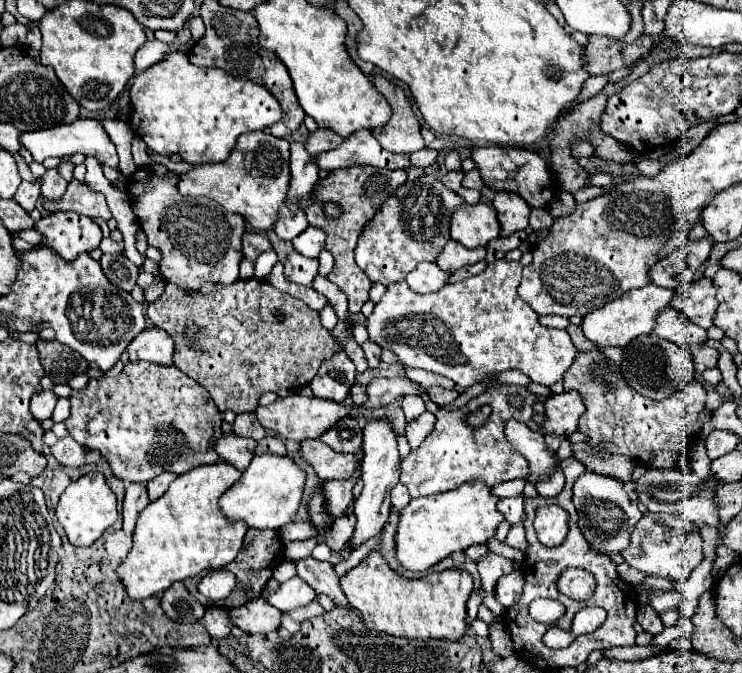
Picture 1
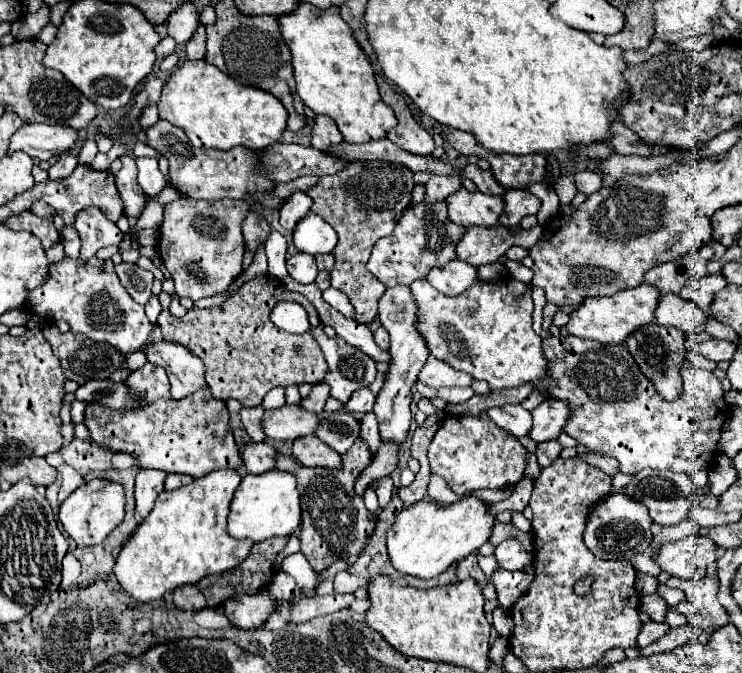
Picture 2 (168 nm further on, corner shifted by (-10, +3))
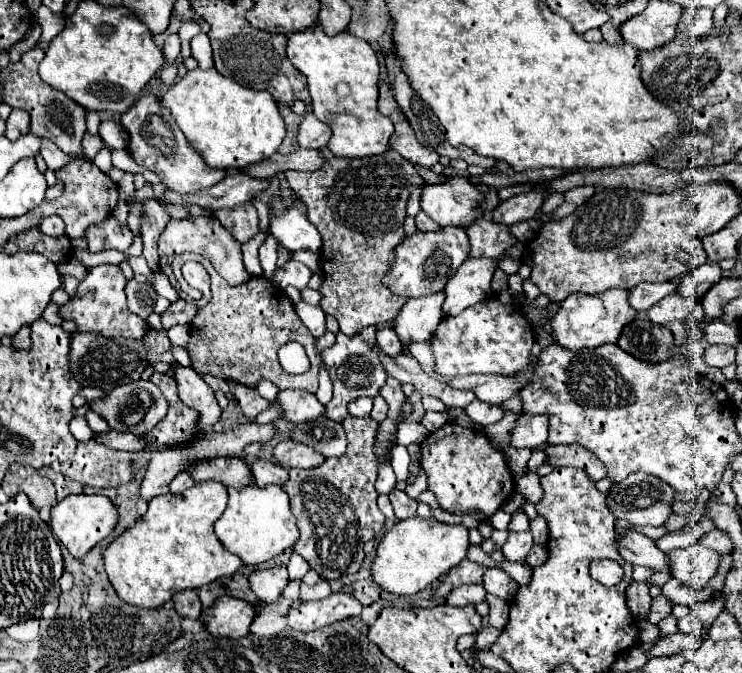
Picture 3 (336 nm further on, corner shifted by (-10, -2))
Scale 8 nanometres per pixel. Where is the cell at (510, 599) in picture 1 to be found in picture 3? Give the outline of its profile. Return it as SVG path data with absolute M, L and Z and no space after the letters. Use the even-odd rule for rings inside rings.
M487 568L483 574L483 586L489 594L503 598L503 600L511 600L515 596L515 592L519 590L519 584L515 580L511 580L503 570L499 568Z

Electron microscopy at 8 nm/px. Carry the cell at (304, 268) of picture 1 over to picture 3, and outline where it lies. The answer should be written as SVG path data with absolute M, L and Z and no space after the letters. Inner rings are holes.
M289 260L289 262L285 262L285 264L277 270L273 282L279 284L281 288L285 288L285 286L295 286L295 288L303 290L303 288L307 288L311 276L313 276L313 272L311 272L305 264L295 262L295 260Z

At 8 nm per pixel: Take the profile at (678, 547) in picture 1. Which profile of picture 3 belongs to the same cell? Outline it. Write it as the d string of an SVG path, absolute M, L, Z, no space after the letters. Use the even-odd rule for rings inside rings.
M699 542L685 550L671 550L667 556L671 576L695 590L703 590L707 586L707 582L715 576L721 560L721 556L715 550Z

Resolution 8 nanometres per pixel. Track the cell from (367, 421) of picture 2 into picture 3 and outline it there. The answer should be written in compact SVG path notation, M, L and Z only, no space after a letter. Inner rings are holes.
M377 396L377 398L375 398L375 406L373 406L373 410L371 410L371 418L373 418L375 422L383 422L385 416L387 416L387 402L385 402L381 396Z

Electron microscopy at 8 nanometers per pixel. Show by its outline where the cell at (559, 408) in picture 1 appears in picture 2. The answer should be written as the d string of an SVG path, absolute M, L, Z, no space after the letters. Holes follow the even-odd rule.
M545 399L539 407L531 411L533 415L533 427L529 431L529 437L535 443L557 439L563 431L563 423L567 423L569 407L563 401L557 399Z

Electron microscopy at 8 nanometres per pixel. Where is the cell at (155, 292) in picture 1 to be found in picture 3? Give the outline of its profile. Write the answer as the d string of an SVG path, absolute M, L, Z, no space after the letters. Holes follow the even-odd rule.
M177 300L161 314L161 324L165 330L169 330L175 324L189 324L193 320L195 312L197 312L197 308L193 304L187 304L185 300Z

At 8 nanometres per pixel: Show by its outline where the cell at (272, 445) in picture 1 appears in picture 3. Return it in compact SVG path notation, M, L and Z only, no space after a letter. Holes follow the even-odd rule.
M347 416L343 420L343 428L347 432L347 452L339 458L327 458L321 466L311 468L311 470L299 470L291 468L289 470L289 480L283 484L283 490L289 494L291 510L297 518L299 526L299 540L295 542L293 550L299 552L309 566L325 580L337 580L341 576L355 574L361 568L361 562L365 558L363 546L373 540L375 536L381 534L385 516L377 508L377 490L373 488L377 480L377 458L373 454L373 444L375 444L375 432L377 432L377 422L373 418L355 418Z

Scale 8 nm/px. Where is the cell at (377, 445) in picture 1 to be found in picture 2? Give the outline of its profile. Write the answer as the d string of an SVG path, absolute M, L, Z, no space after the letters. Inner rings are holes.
M391 287L385 291L385 295L379 301L379 321L391 335L391 347L389 347L391 365L389 365L389 373L385 377L385 385L383 385L381 393L377 395L373 411L379 419L381 437L387 441L403 443L407 437L407 431L409 431L409 423L411 423L411 411L409 411L411 387L415 385L417 375L429 357L427 341L417 329L417 323L419 323L417 303L415 303L409 287Z

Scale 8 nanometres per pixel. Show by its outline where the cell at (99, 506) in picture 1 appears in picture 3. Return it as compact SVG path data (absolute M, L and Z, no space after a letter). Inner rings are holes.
M71 494L51 508L51 528L57 540L71 552L71 556L85 556L95 544L107 538L119 522L115 504L103 494Z

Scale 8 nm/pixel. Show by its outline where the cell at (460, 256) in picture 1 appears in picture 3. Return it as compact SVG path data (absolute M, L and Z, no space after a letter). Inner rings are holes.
M481 218L475 220L473 224L469 224L465 228L469 242L471 242L471 250L469 250L469 258L491 258L491 260L503 260L507 250L513 248L517 244L517 238L511 236L509 226L497 224L489 218Z

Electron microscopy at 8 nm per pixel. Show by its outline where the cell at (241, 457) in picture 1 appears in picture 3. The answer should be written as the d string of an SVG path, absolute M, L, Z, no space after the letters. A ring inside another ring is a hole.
M257 458L253 462L251 472L253 472L253 482L257 486L269 486L269 484L283 486L283 482L287 480L287 470L285 468L281 468L279 464L275 464L271 460L263 460L263 458Z

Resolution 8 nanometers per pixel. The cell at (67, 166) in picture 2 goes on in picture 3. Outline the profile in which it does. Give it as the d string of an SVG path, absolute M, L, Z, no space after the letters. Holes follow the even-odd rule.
M43 138L43 142L41 142L41 156L45 158L45 162L47 162L47 168L49 170L61 170L63 166L67 166L67 164L71 164L73 160L77 160L75 156L67 156L63 150L59 150L51 140L45 140Z

